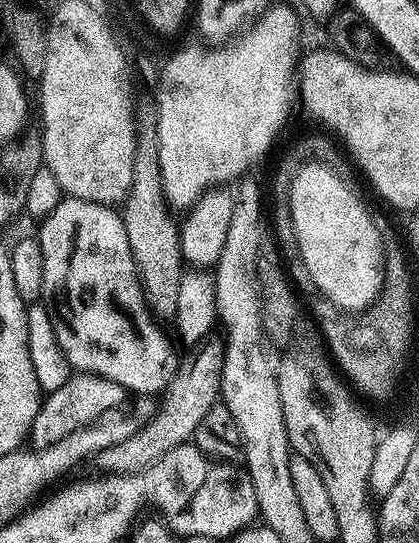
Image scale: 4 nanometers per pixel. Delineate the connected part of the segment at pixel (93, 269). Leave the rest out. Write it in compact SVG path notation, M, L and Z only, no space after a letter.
M66 197L41 218L39 225L42 226L36 230L36 236L40 251L44 251L44 301L54 314L56 339L71 370L110 379L130 395L161 394L174 380L178 361L169 339L158 330L159 322L146 305L121 216L109 205Z

